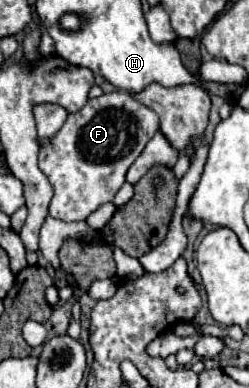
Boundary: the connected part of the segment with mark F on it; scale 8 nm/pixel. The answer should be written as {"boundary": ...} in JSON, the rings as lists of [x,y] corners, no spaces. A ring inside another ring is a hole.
{"boundary":[[[127,92],[91,98],[85,108],[69,114],[61,130],[47,144],[41,144],[39,152],[39,168],[53,186],[49,214],[65,222],[75,222],[85,220],[103,202],[111,202],[121,184],[125,184],[129,166],[157,130],[159,116]]]}

